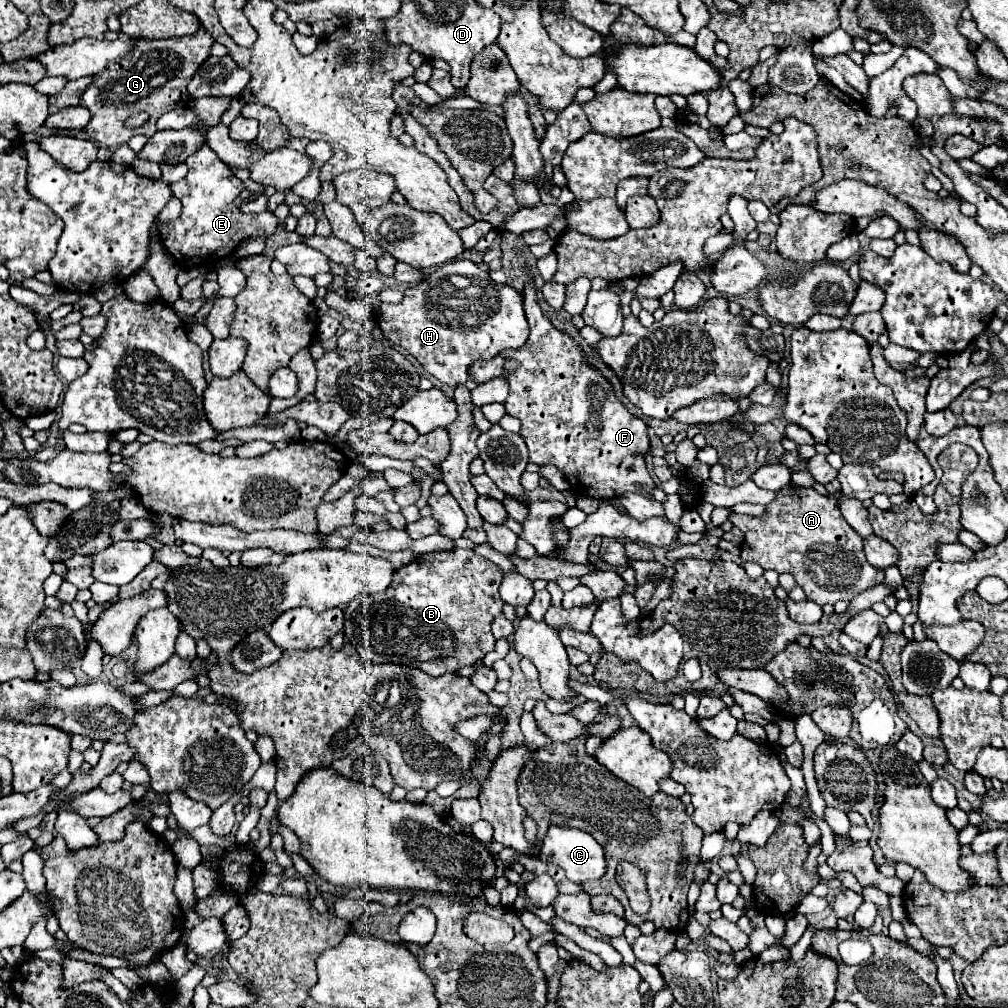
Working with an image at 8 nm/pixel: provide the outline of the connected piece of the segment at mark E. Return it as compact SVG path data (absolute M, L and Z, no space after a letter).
M210 146L198 148L192 156L186 158L188 174L180 182L172 184L174 196L182 202L182 216L164 228L160 228L162 244L182 266L196 264L196 254L218 254L228 256L236 244L246 238L266 234L272 236L278 224L278 218L272 212L262 214L244 214L236 208L234 200L244 190L244 184L232 174L232 170L216 156Z

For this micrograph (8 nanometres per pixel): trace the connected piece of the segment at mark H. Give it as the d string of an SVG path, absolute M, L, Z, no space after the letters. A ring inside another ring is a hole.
M470 260L440 266L426 280L408 288L400 304L382 302L376 320L386 340L406 350L448 386L466 382L470 362L490 360L506 348L520 348L530 334L522 294L512 286L496 284L484 268Z

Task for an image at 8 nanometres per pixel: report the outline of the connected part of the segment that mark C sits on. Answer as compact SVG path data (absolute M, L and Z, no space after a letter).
M550 826L544 842L542 842L542 852L540 860L548 864L560 866L570 882L584 884L588 880L598 880L606 874L606 858L602 846L588 834L576 828L562 828L562 826Z

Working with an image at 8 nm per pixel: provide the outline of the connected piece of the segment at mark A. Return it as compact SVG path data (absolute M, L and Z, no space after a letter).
M788 486L766 508L766 518L730 516L730 522L746 536L740 552L742 562L756 562L764 570L776 570L778 574L790 572L808 600L818 606L836 604L838 600L850 602L862 590L884 580L884 574L866 560L862 550L864 540L842 518L838 502L832 496L822 496L812 488Z

